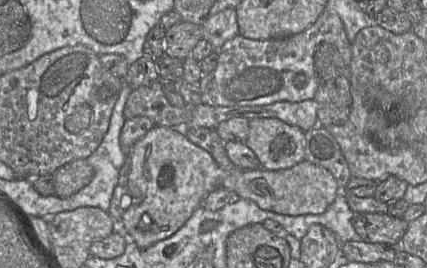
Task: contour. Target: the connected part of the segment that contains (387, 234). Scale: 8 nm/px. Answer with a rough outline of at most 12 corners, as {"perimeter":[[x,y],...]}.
{"perimeter":[[355,213],[360,240],[398,248],[409,225],[387,213]]}

